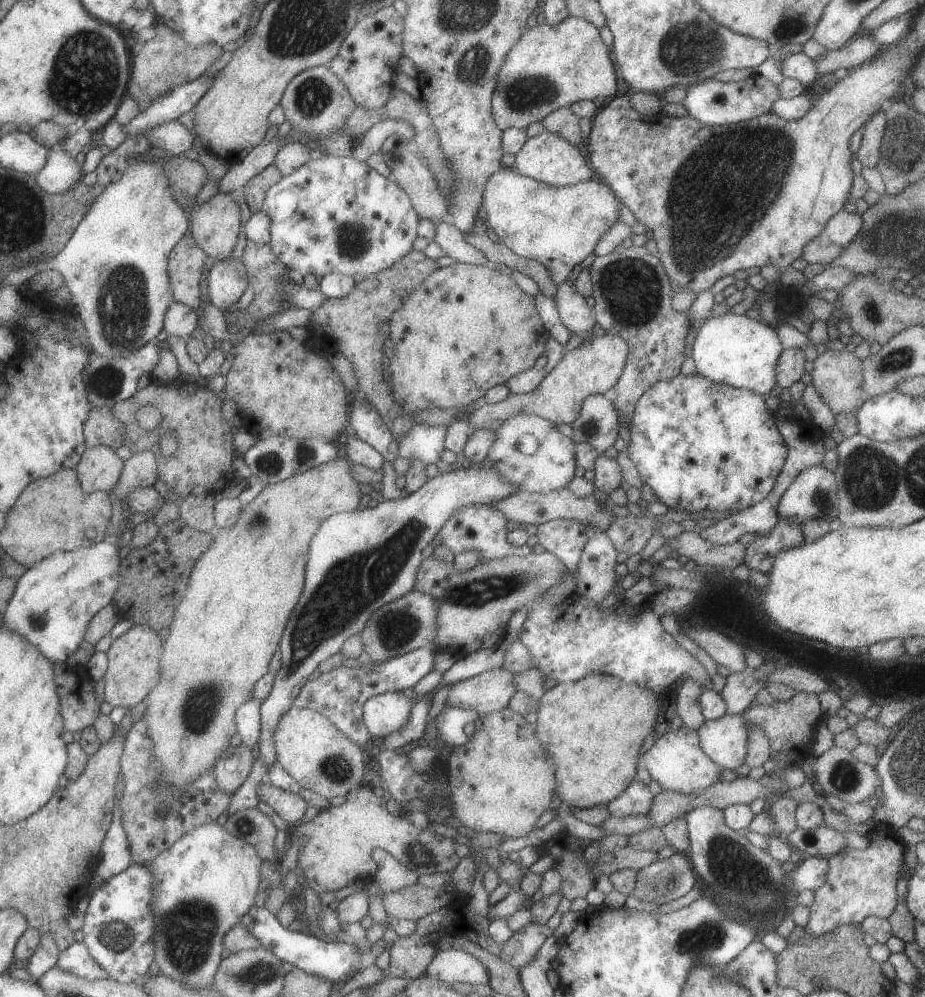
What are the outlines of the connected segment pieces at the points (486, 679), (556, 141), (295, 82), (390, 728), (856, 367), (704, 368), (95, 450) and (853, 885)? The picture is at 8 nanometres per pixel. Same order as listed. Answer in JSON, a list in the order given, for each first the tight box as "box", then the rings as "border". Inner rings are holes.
[{"box":[444,666,517,716],"border":[[[501,666],[452,683],[447,690],[444,708],[469,709],[479,716],[497,712],[507,707],[509,700],[517,692],[513,683],[514,675]]]},{"box":[513,130,596,188],"border":[[[545,130],[525,140],[523,146],[514,154],[513,168],[523,176],[534,178],[555,188],[571,186],[596,177],[595,172],[589,169],[587,162],[585,162],[576,146],[569,144],[567,140],[561,138],[558,134]]]},{"box":[278,65,356,157],"border":[[[326,65],[302,70],[289,80],[278,102],[284,114],[285,121],[289,122],[290,130],[311,135],[313,138],[323,138],[320,144],[325,145],[323,155],[336,157],[351,157],[355,146],[352,138],[341,134],[343,122],[355,110],[356,104],[349,96],[345,84],[331,72]]]},{"box":[362,691,413,741],"border":[[[402,691],[383,692],[363,703],[362,721],[371,737],[380,741],[405,724],[412,706],[413,700]]]},{"box":[810,345,863,416],"border":[[[834,345],[819,356],[813,362],[813,370],[810,372],[812,385],[820,394],[821,400],[827,404],[832,416],[837,414],[856,414],[863,404],[861,398],[861,379],[863,378],[863,366],[853,352],[847,352],[843,348]]]},{"box":[691,313,783,396],"border":[[[725,313],[709,317],[697,329],[691,344],[691,360],[695,374],[701,374],[711,382],[733,388],[753,390],[767,396],[775,385],[775,366],[783,348],[775,334],[776,325],[767,320],[755,320],[744,314]]]},{"box":[74,446,123,494],"border":[[[107,446],[86,447],[74,466],[77,480],[85,494],[110,492],[117,484],[123,462],[115,451]]]},{"box":[804,825,904,936],"border":[[[876,825],[868,838],[869,846],[865,850],[845,847],[839,854],[827,857],[827,878],[813,891],[813,904],[808,906],[808,922],[804,930],[811,936],[823,936],[839,925],[859,924],[869,915],[887,919],[893,912],[897,874],[904,865],[904,843],[896,831],[886,826]]]}]

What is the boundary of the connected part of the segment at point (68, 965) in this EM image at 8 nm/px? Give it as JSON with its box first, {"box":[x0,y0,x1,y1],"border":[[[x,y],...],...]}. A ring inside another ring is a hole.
{"box":[55,941,109,981],"border":[[[75,941],[63,952],[58,952],[55,966],[63,972],[69,972],[73,976],[79,976],[79,978],[85,978],[89,981],[109,978],[109,974],[99,968],[97,962],[89,956],[82,941]]]}

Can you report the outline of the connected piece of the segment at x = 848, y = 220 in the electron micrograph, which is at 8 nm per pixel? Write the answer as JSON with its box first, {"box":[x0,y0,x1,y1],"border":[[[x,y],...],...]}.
{"box":[823,209,862,246],"border":[[[841,209],[829,218],[823,237],[837,246],[847,246],[857,236],[862,227],[862,218],[857,213],[847,213]]]}

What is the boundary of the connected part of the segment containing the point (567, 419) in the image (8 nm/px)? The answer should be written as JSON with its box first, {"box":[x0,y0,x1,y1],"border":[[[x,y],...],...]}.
{"box":[466,333,627,430],"border":[[[605,333],[600,337],[592,336],[586,339],[581,346],[565,351],[559,363],[543,377],[543,380],[529,393],[511,394],[497,404],[482,403],[473,409],[466,421],[473,428],[495,430],[507,418],[518,414],[537,415],[555,426],[571,424],[577,416],[581,402],[588,396],[602,395],[613,387],[627,360],[627,343],[618,336]]]}

